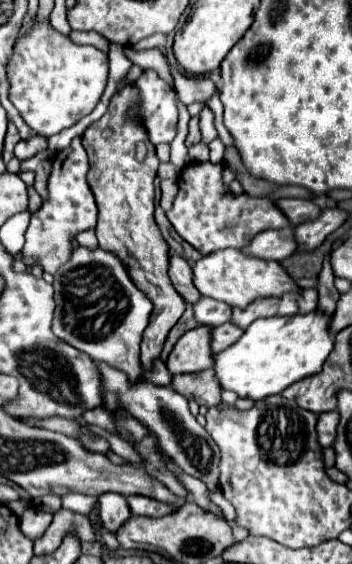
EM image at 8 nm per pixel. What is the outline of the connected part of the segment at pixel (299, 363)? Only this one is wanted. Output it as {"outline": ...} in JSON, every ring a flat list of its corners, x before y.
{"outline":[[319,309,307,315,253,321,235,345,215,357,215,373,221,387,235,391,239,397,257,401,277,395,291,383,319,373,335,343,329,321,331,317]]}

